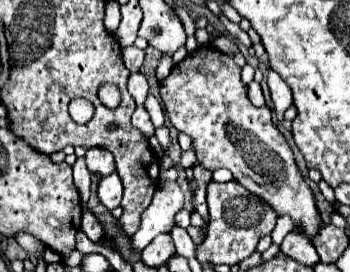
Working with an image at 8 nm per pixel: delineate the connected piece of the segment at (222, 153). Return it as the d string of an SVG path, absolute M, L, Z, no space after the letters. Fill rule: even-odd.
M214 46L196 48L182 62L178 62L164 80L160 80L160 96L172 126L194 140L194 152L198 156L198 164L202 164L210 172L214 172L216 168L228 168L234 174L234 180L240 182L246 190L260 196L278 214L288 214L294 220L294 224L300 226L308 236L316 234L316 228L322 224L322 218L316 210L314 194L304 182L292 158L292 150L288 142L272 122L272 110L268 106L256 108L248 100L248 88L240 80L240 68L232 60L232 56L222 54Z

